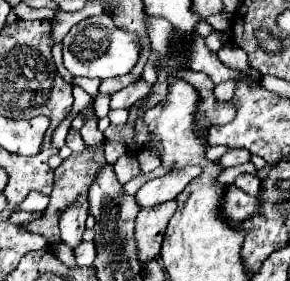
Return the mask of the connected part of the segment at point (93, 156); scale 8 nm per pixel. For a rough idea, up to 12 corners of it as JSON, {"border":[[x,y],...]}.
{"border":[[104,149],[70,155],[54,171],[44,217],[26,229],[58,245],[60,213],[92,185]]}

